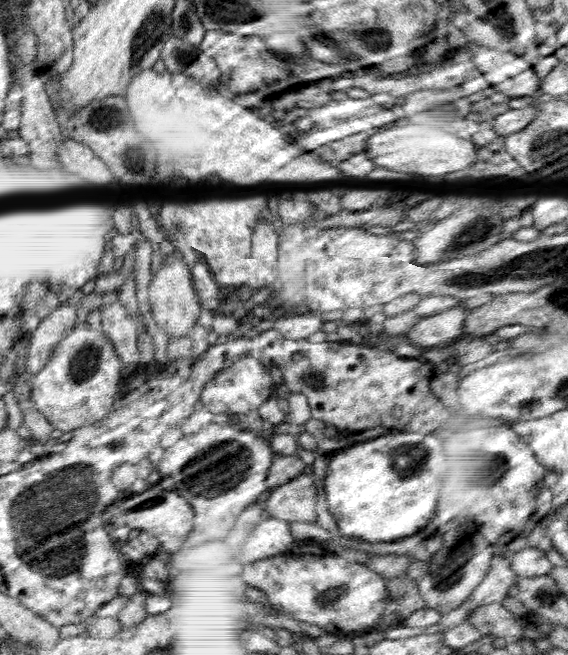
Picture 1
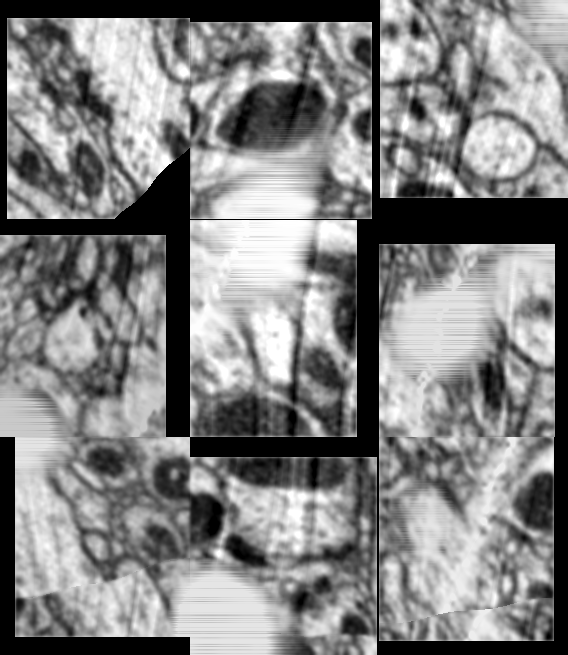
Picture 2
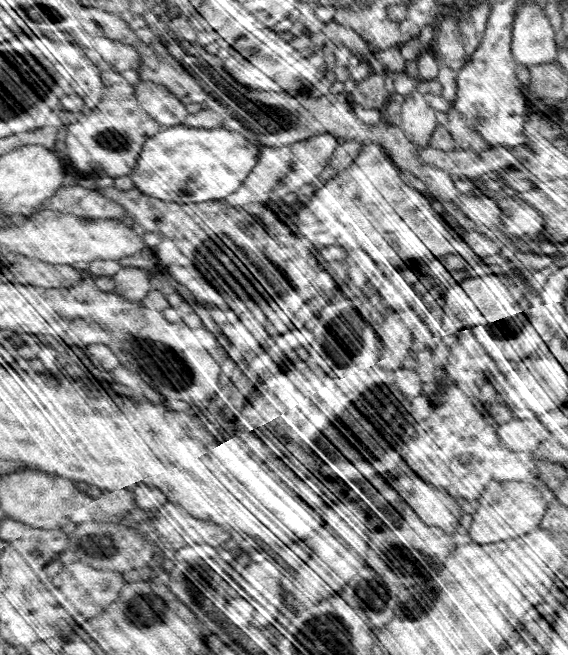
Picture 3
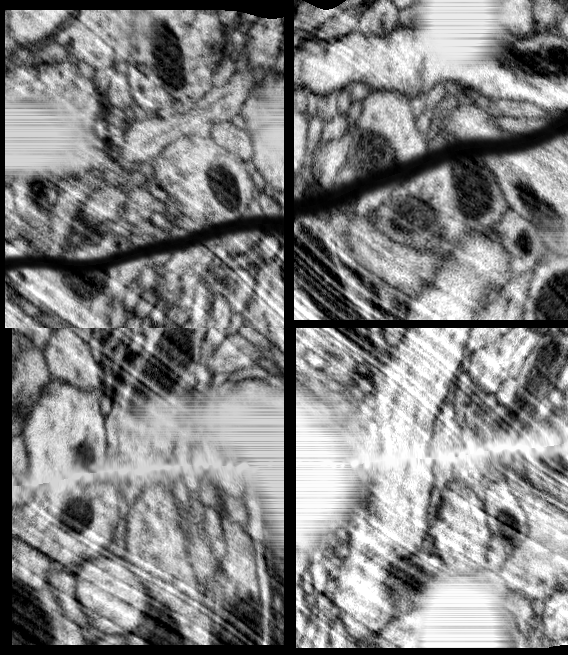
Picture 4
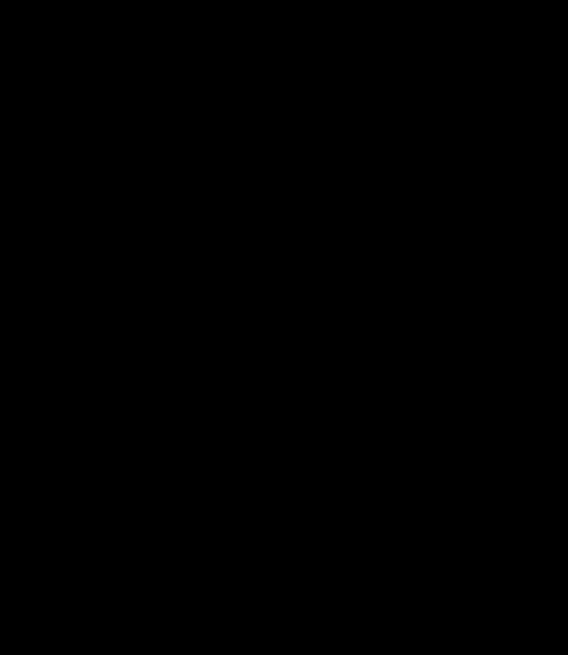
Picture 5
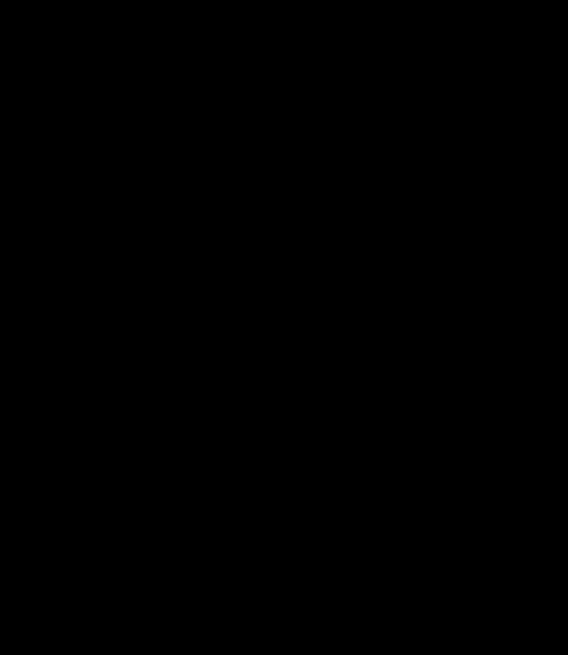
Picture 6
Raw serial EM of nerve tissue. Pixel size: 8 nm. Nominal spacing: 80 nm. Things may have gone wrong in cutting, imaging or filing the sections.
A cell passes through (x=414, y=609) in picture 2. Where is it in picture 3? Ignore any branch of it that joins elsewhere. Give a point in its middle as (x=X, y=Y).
(x=346, y=151)

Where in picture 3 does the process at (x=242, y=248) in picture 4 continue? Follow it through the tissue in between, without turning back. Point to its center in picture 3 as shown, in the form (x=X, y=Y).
(x=395, y=336)

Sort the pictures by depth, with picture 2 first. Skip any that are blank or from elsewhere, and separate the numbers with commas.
2, 3, 4, 1

